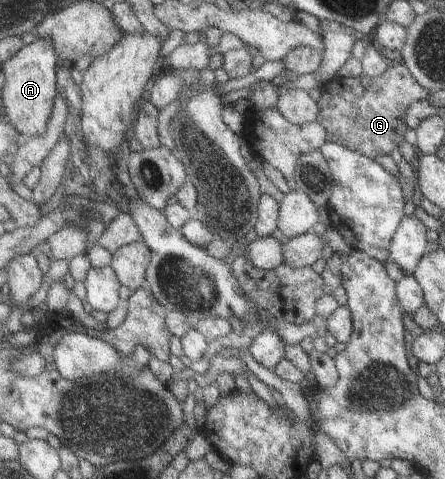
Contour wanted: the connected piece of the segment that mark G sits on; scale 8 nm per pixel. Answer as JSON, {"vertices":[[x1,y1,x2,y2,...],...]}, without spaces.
{"vertices":[[402,61,373,79,363,74,350,77,341,73,326,82,321,90,318,102,320,111,316,121,326,130,327,141,349,147,373,160,390,154,399,146,408,129,405,122,407,109,417,101,426,100,429,95,429,91,413,79]]}

